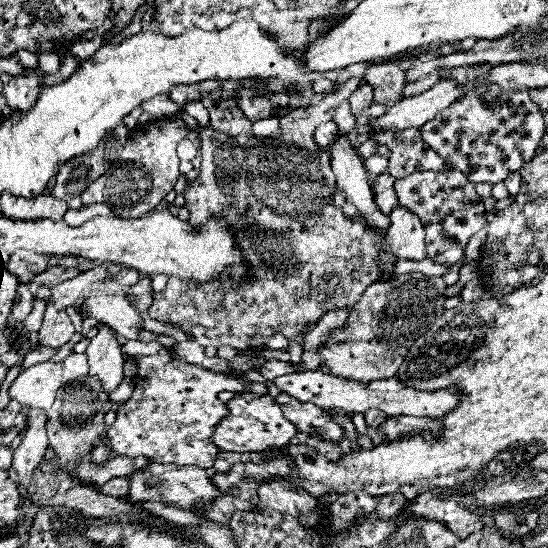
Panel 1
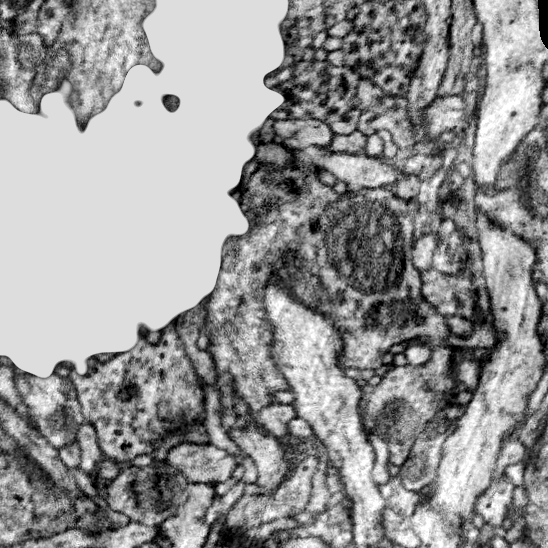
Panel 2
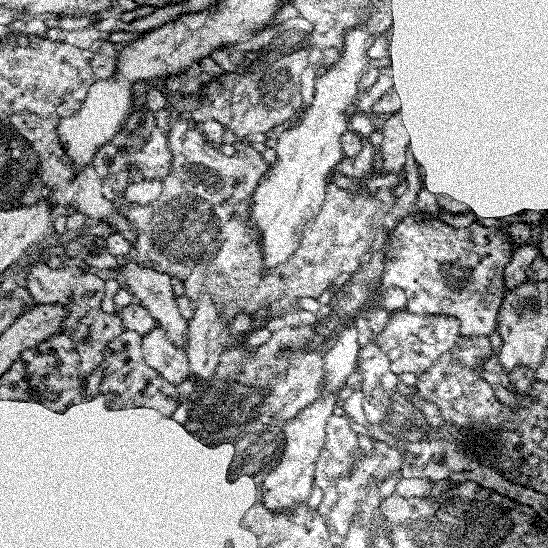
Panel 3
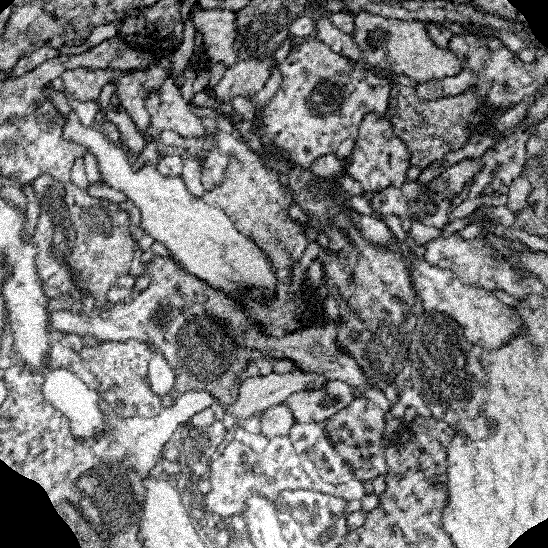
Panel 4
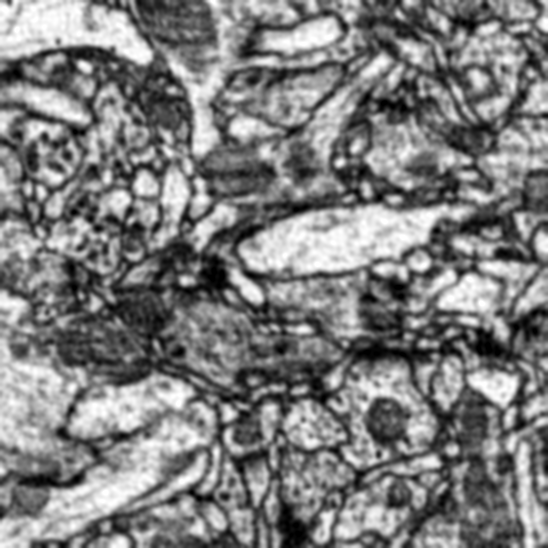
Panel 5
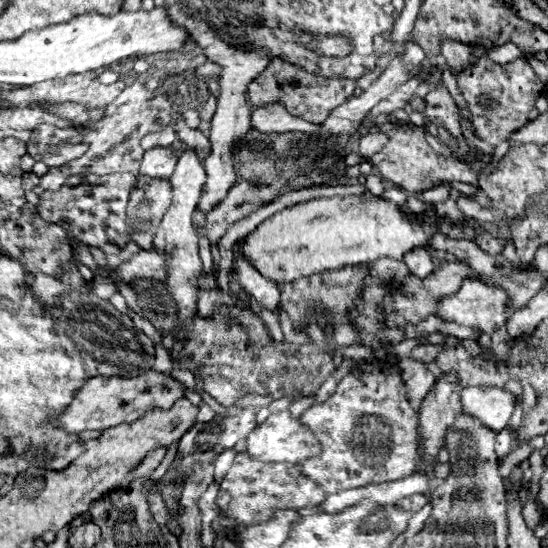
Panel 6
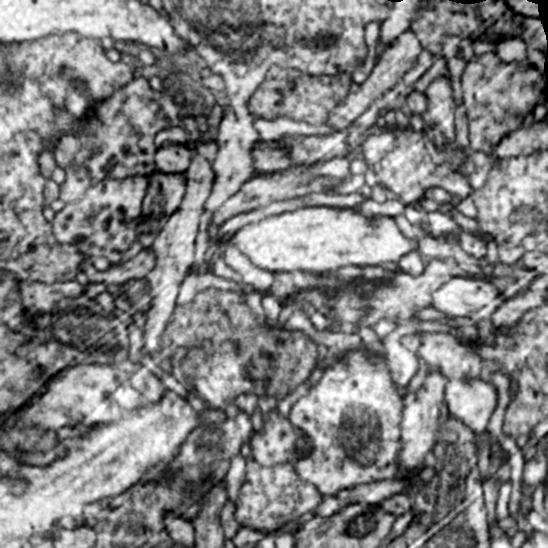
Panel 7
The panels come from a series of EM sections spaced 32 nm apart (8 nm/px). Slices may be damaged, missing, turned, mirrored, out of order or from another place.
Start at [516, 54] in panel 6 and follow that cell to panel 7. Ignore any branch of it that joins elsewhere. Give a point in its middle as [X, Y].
[513, 49]

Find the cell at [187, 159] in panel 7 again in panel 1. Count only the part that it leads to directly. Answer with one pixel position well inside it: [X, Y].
[384, 196]

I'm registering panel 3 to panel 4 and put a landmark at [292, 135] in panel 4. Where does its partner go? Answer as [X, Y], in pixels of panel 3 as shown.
[413, 254]

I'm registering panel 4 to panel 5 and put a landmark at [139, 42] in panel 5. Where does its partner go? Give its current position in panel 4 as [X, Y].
[157, 507]

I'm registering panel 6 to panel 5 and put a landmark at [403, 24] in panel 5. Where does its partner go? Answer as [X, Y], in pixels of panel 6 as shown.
[414, 47]

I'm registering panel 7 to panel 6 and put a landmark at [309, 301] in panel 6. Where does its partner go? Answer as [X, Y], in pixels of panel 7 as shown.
[301, 291]

